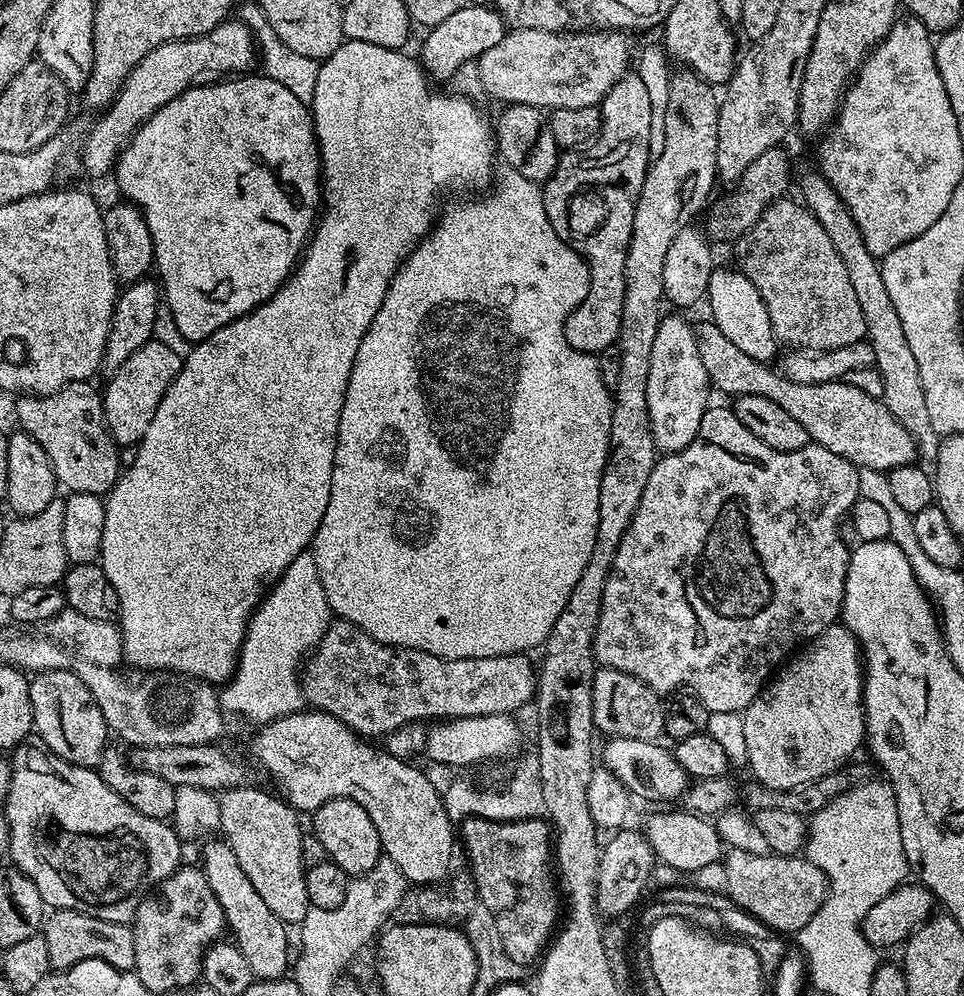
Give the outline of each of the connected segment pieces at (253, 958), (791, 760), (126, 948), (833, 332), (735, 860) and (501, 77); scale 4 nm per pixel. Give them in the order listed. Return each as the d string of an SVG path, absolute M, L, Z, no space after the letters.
M220 838L211 840L204 842L206 844L202 850L200 867L210 883L214 896L218 898L219 905L222 906L225 925L230 932L234 932L234 942L245 955L246 962L250 964L250 970L256 980L285 979L290 972L287 925L273 914L258 890L251 885L250 878L243 873L237 855L230 850L227 841Z
M833 626L808 641L769 679L742 715L746 726L747 767L752 768L756 782L788 791L841 771L866 740L864 662L854 634L849 628Z
M57 908L47 913L42 935L46 938L53 970L63 970L83 960L101 960L123 972L131 972L136 967L134 934L129 925L106 922L90 914Z
M788 199L773 201L754 226L735 239L735 267L746 278L750 278L750 282L754 282L770 314L770 326L781 345L793 344L790 345L793 349L813 354L836 351L839 347L863 341L866 322L862 318L858 298L854 295L854 285L850 282L846 262L838 258L838 250L834 250L834 242L830 242L826 230L822 230L822 222L818 222L818 218L814 218L814 214L810 214L803 203Z
M728 848L722 863L726 870L724 887L728 899L758 919L776 934L798 934L828 897L828 876L803 855L746 854L746 850Z
M514 28L505 31L502 42L486 50L474 64L480 75L479 87L489 97L501 100L501 105L525 104L541 110L553 108L581 108L597 106L605 94L617 84L629 71L628 40L629 37L617 30L596 30L600 32L547 32L546 30L530 30Z

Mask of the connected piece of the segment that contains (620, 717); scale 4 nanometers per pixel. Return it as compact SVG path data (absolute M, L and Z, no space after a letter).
M597 667L592 678L592 727L605 737L621 736L635 740L659 741L664 736L664 710L661 693L622 670Z

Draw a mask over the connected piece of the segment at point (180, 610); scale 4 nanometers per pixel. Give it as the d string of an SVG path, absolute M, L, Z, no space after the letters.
M345 39L338 50L334 50L334 54L327 56L319 65L310 111L312 124L316 128L316 146L320 150L320 171L323 176L322 215L315 221L314 231L292 275L266 303L222 326L222 330L214 330L214 334L205 340L193 343L192 352L183 357L179 374L173 378L158 406L158 414L154 414L154 422L150 422L150 430L146 430L140 439L134 466L123 469L120 479L107 493L104 500L106 526L102 526L102 550L98 563L118 594L118 623L124 639L123 663L133 664L133 669L141 672L178 672L205 680L213 686L223 685L232 679L240 662L240 648L248 632L248 621L257 604L287 567L299 555L309 551L322 522L322 514L326 514L326 506L330 502L330 478L336 465L338 422L342 418L344 395L358 346L362 346L362 338L366 330L370 330L370 322L374 322L374 314L378 314L386 298L386 290L396 277L397 268L421 239L432 231L441 207L436 192L452 187L468 188L471 184L484 188L493 181L494 128L490 120L476 109L479 107L467 95L447 96L444 92L435 92L428 85L429 73L419 59L412 57L411 60L406 53L394 48L370 46L370 42Z

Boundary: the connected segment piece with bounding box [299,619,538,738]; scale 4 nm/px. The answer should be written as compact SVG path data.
M337 619L328 626L324 637L312 649L299 679L305 701L315 711L338 718L361 738L387 738L400 728L424 722L420 720L432 722L456 720L459 716L519 713L519 708L523 704L531 705L536 695L538 672L528 659L527 655L517 654L494 658L443 660L422 650L383 644L362 629L355 628L348 620Z

